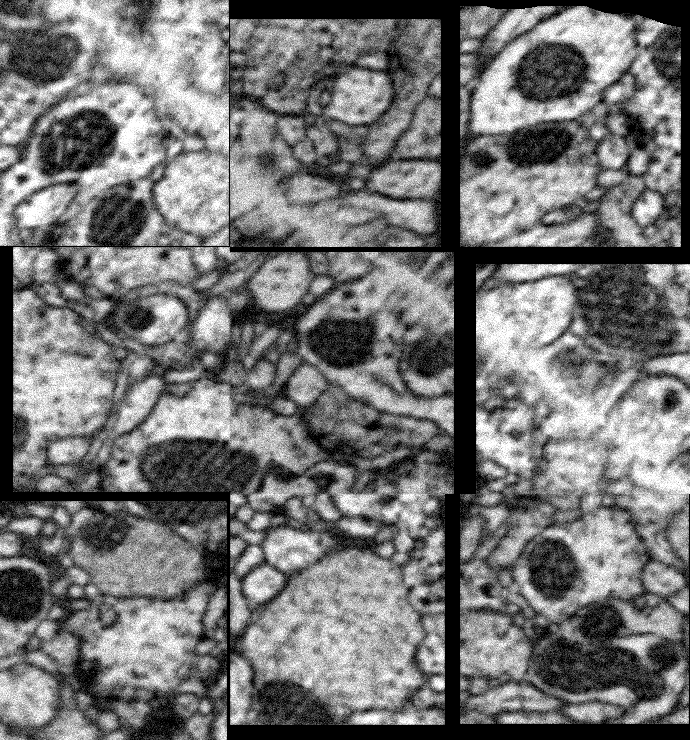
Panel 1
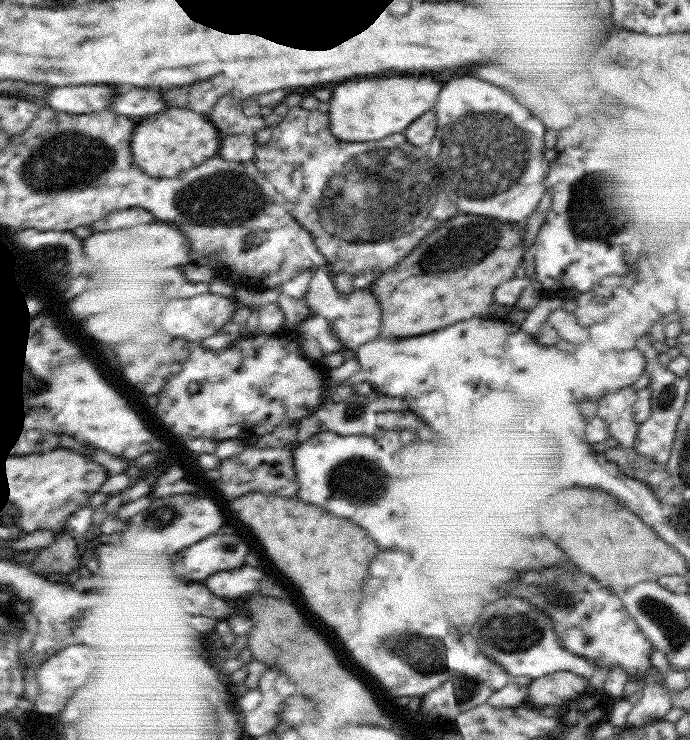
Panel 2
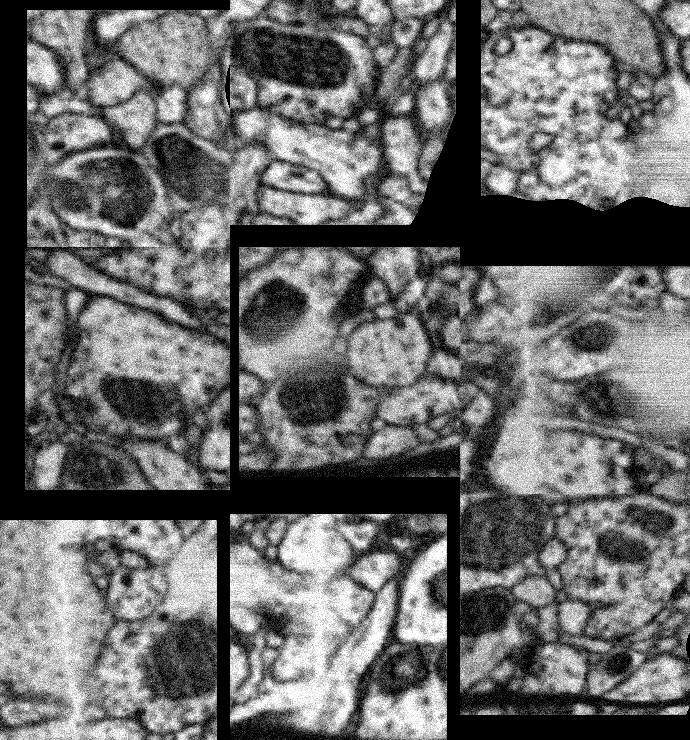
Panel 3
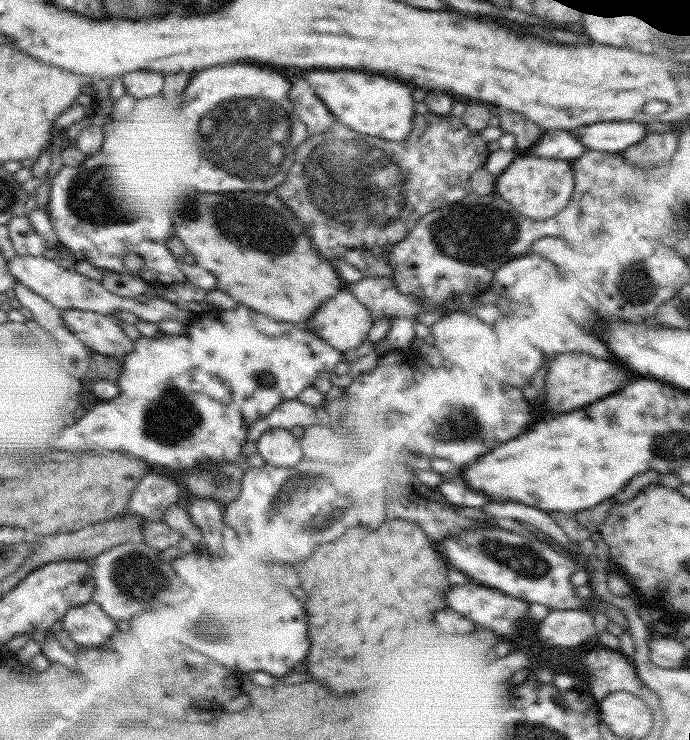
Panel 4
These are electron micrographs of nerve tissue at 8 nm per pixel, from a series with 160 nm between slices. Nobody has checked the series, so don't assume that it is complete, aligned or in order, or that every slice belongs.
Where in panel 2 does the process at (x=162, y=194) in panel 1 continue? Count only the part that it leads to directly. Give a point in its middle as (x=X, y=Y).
(x=173, y=140)

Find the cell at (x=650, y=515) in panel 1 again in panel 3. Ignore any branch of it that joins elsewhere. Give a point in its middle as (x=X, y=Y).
(x=306, y=209)

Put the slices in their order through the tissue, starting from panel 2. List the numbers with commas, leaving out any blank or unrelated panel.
2, 4, 3, 1

